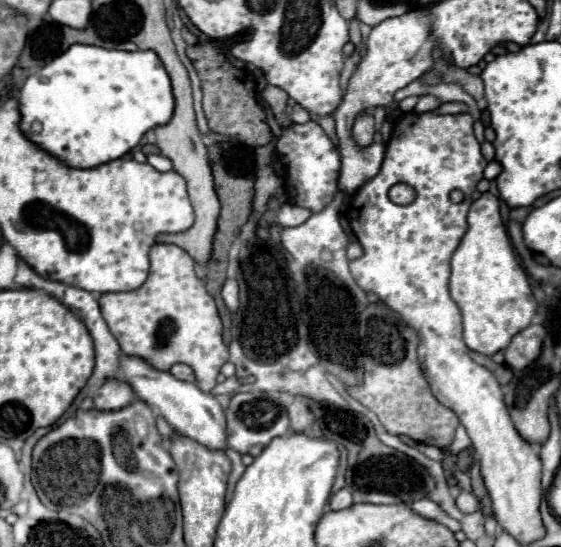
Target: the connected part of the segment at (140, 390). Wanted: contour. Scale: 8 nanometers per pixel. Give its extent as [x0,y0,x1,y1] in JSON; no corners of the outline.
[122,356,226,450]

